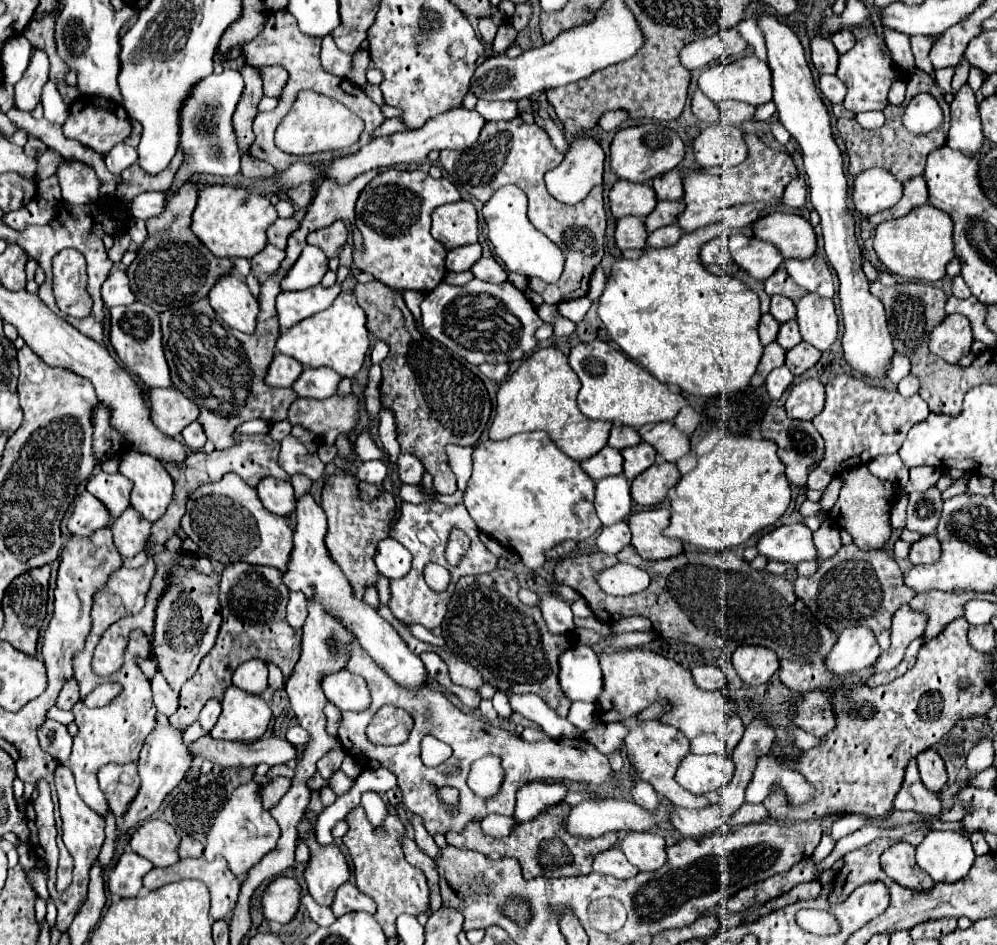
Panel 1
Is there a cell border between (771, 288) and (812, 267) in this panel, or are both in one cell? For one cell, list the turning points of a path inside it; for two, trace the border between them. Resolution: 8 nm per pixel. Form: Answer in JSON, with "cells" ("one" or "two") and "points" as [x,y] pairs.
{"cells":"two","points":[[783,265],[789,276],[801,288],[804,288],[806,293]]}

